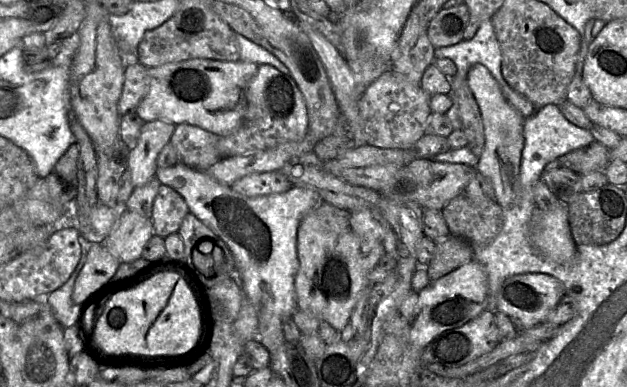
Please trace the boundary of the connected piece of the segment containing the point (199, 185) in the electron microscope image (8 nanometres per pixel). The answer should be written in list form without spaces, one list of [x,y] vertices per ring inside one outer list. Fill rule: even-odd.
[[[177,163],[157,169],[155,178],[161,184],[175,189],[185,199],[190,212],[209,226],[228,246],[234,256],[240,284],[245,297],[254,304],[270,299],[272,312],[281,319],[293,317],[298,309],[294,278],[297,271],[297,234],[306,215],[322,200],[314,189],[294,185],[284,193],[249,197],[235,191],[232,186],[216,180],[208,172]]]

